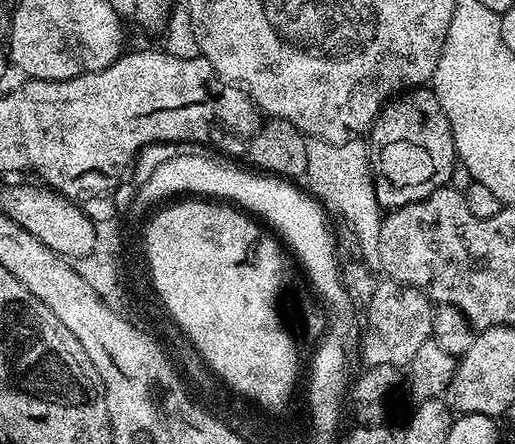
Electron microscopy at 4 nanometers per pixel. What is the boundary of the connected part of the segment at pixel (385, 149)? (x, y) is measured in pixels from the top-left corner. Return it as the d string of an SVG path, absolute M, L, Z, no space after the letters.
M426 85L399 94L379 111L368 132L368 150L373 174L386 182L381 181L377 184L378 206L382 209L415 203L417 199L427 194L431 185L449 184L451 176L456 171L454 134L450 131L450 123L442 111L438 96Z

